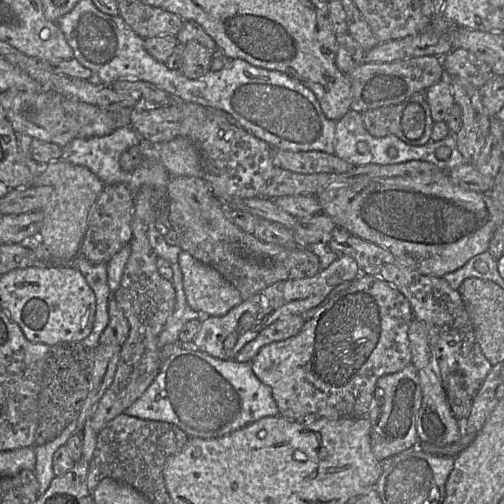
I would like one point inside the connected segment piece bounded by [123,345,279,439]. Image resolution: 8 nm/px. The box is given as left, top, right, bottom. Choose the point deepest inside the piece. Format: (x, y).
(206, 397)

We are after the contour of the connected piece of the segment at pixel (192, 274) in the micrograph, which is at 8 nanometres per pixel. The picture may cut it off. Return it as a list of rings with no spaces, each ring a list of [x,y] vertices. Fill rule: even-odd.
[[[183,250],[178,260],[187,302],[201,316],[223,316],[243,301],[240,292],[216,269]]]

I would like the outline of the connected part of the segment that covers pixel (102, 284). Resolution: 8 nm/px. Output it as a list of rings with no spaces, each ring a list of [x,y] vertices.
[[[78,255],[72,261],[86,279],[96,298],[96,312],[91,333],[82,341],[89,348],[94,349],[99,344],[99,339],[109,322],[108,303],[112,291],[108,285],[107,264],[97,263]]]

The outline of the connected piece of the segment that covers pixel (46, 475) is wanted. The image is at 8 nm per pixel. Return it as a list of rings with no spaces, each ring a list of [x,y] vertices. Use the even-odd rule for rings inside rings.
[[[74,419],[54,440],[43,444],[35,445],[36,464],[34,474],[39,483],[39,496],[43,495],[49,488],[52,479],[55,477],[53,470],[53,455],[56,450],[66,445],[68,438],[76,431],[77,423]]]

